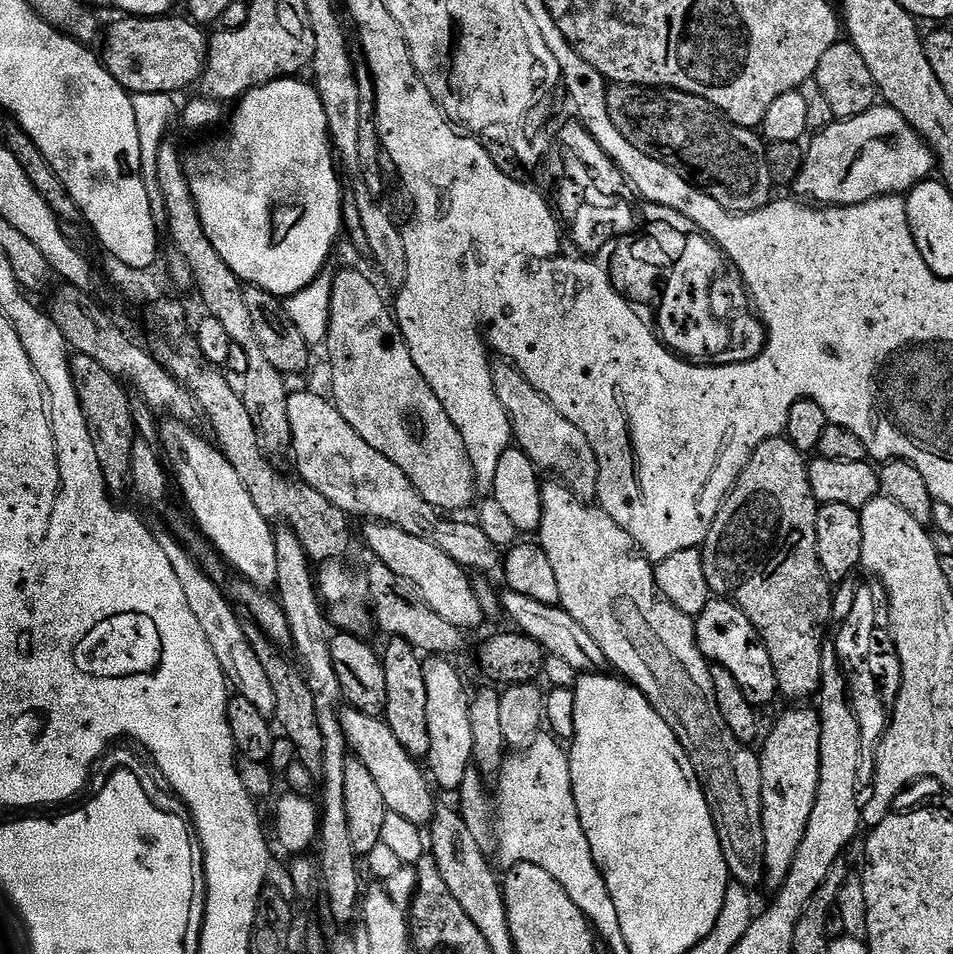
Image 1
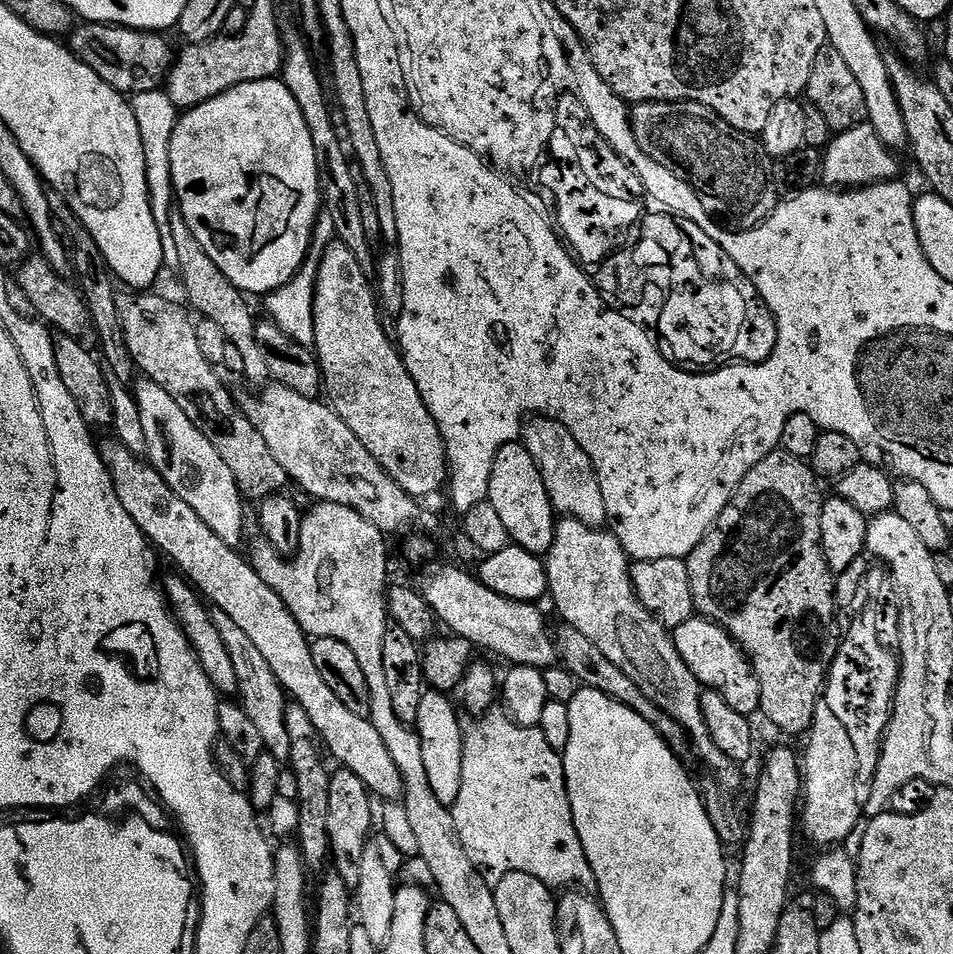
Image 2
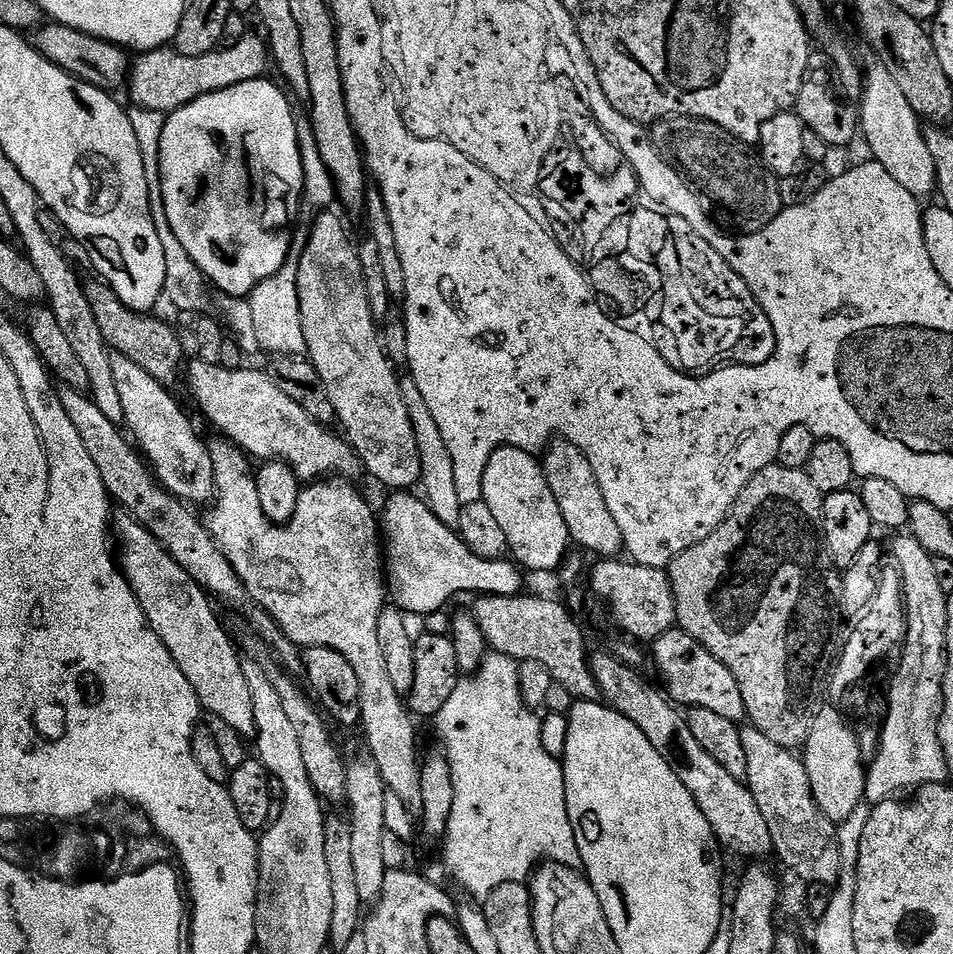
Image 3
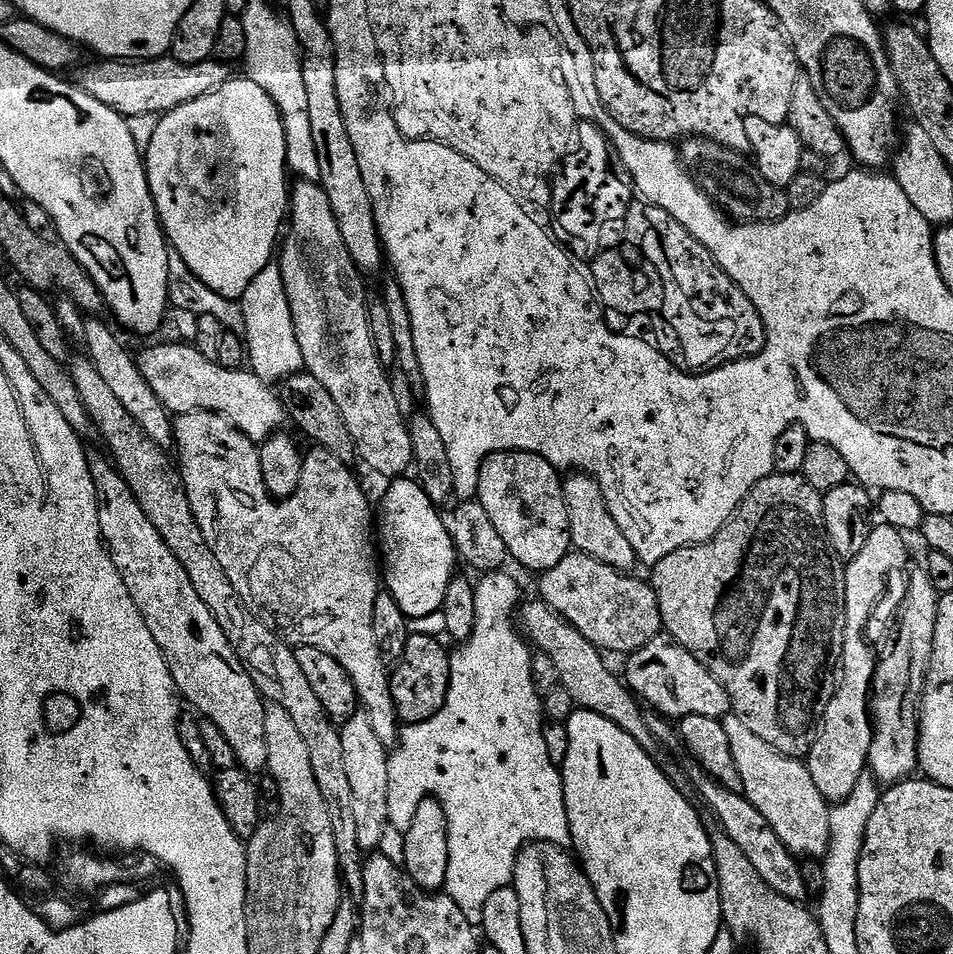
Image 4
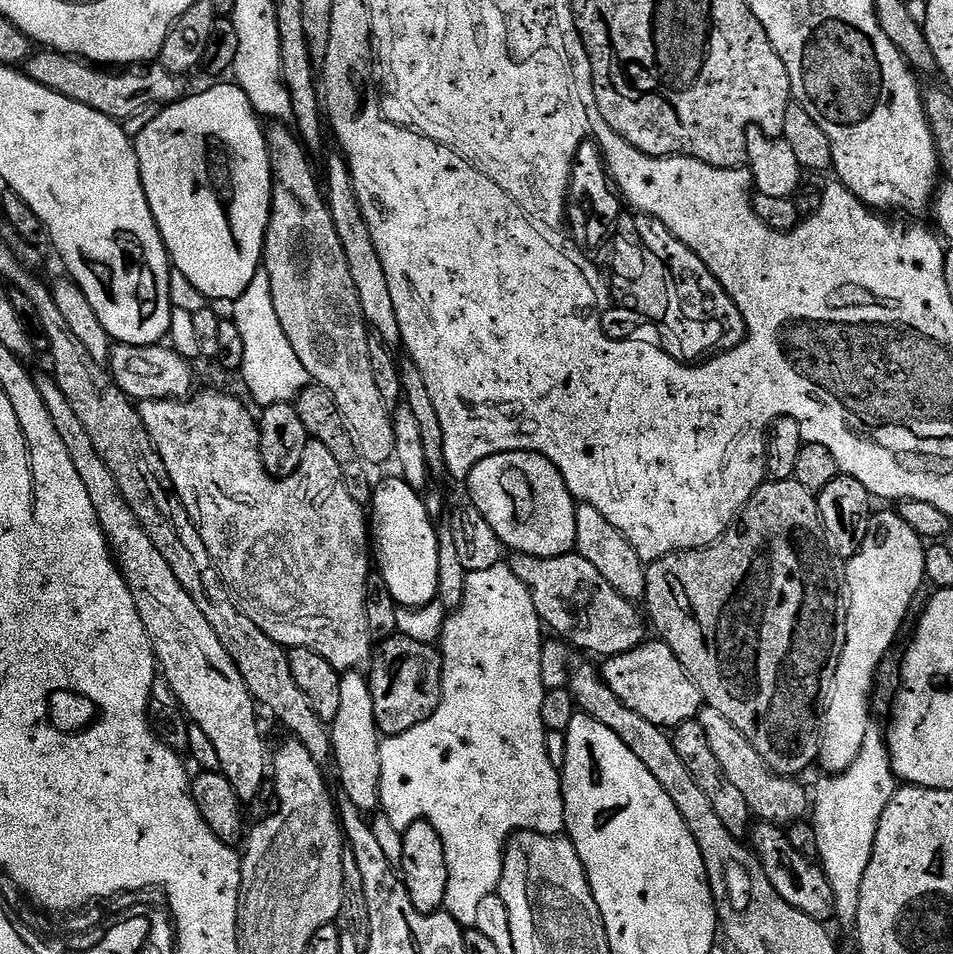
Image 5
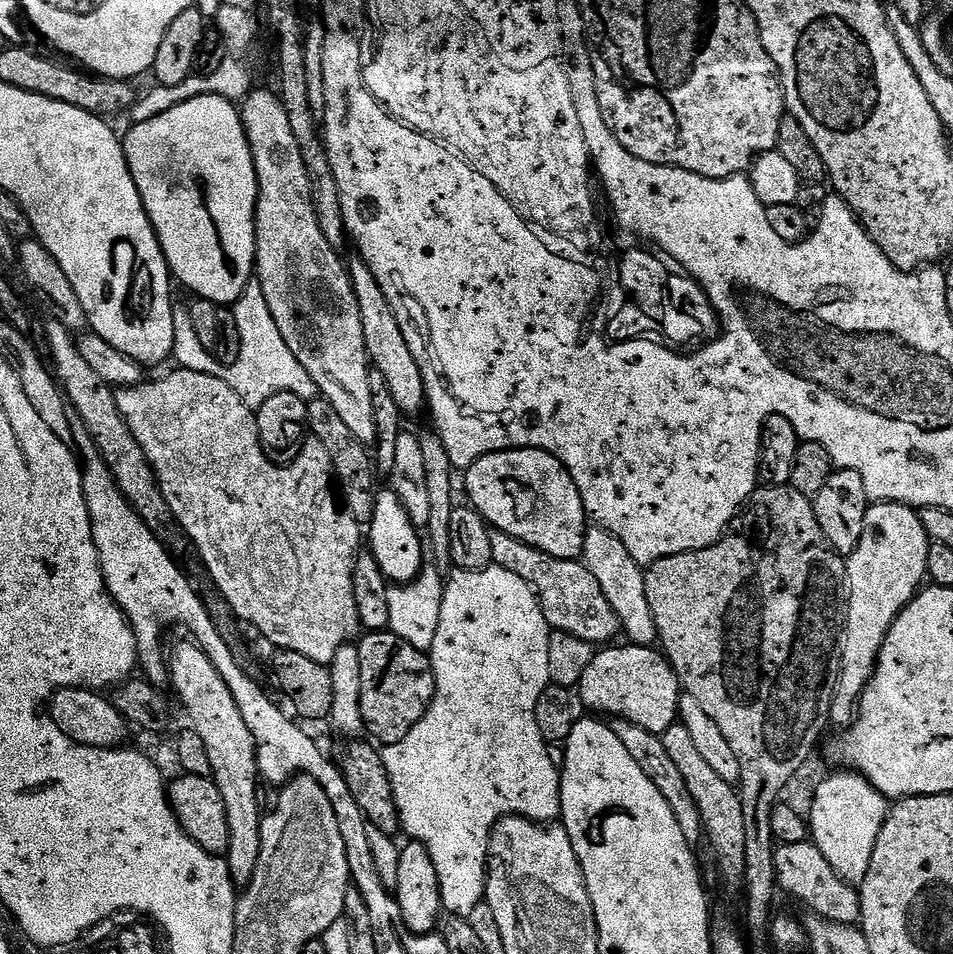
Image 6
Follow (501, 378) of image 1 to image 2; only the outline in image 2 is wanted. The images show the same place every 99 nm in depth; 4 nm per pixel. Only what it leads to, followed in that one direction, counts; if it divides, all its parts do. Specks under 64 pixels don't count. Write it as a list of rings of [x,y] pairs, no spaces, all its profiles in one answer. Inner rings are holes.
[[[549,416],[529,419],[522,428],[522,443],[530,458],[534,458],[542,474],[546,494],[561,517],[577,520],[591,528],[604,528],[609,523],[606,498],[602,498],[602,486],[598,486],[594,466],[586,450],[574,442],[574,434],[570,434],[562,422]]]

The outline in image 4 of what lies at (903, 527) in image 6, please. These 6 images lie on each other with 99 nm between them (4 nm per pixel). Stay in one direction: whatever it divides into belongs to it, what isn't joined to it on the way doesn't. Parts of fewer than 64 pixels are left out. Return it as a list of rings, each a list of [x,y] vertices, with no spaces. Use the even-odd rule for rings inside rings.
[[[880,522],[873,527],[870,538],[866,538],[866,546],[862,546],[862,550],[850,561],[847,561],[846,567],[844,569],[844,577],[846,578],[846,630],[844,631],[844,655],[842,657],[842,671],[838,676],[838,683],[836,685],[836,693],[830,698],[830,702],[824,708],[824,714],[820,722],[820,730],[816,733],[814,738],[814,746],[811,750],[808,751],[806,757],[806,763],[808,769],[810,770],[810,778],[814,778],[814,786],[818,786],[818,790],[822,790],[824,797],[829,800],[829,802],[839,802],[845,800],[846,797],[850,794],[850,790],[854,790],[854,786],[858,786],[858,782],[864,775],[866,775],[866,769],[868,768],[868,755],[870,754],[870,746],[872,745],[872,717],[870,715],[870,697],[872,694],[872,679],[876,673],[876,666],[878,663],[878,652],[875,652],[874,649],[868,645],[869,637],[866,633],[869,631],[870,625],[872,623],[872,615],[874,610],[878,606],[878,602],[882,598],[882,594],[886,590],[888,581],[893,575],[892,572],[895,568],[900,568],[908,560],[908,544],[906,541],[905,533],[899,532],[896,528],[892,528],[889,524]]]

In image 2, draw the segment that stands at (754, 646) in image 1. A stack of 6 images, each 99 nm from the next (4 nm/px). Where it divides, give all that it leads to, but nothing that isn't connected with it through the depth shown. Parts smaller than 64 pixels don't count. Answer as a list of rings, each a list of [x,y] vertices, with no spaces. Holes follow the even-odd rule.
[[[696,614],[682,622],[682,626],[671,629],[671,634],[678,654],[682,654],[682,662],[690,666],[694,678],[698,678],[705,689],[722,694],[738,714],[752,718],[760,712],[760,687],[752,662],[726,629]]]

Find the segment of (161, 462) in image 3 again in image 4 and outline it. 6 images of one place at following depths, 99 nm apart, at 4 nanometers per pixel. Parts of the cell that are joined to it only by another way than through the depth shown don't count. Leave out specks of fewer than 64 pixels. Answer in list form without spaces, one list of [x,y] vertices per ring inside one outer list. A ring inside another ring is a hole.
[[[100,318],[86,319],[86,334],[82,342],[84,346],[88,346],[87,357],[98,370],[98,374],[102,374],[106,386],[110,386],[110,391],[118,397],[118,402],[122,402],[122,406],[126,406],[126,410],[134,414],[138,426],[142,426],[142,430],[150,434],[152,441],[161,446],[171,445],[174,440],[173,417],[158,398],[158,394],[154,394],[154,390],[150,388],[150,382],[146,382],[134,356],[124,349],[123,342],[112,333],[111,326],[102,321]]]

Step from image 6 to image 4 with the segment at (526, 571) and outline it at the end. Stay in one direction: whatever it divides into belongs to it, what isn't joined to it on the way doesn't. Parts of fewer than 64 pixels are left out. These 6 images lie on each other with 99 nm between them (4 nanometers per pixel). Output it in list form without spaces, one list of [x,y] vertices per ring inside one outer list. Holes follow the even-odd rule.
[[[572,550],[539,580],[539,599],[605,653],[631,654],[661,635],[662,614],[656,592],[647,579],[639,580],[636,574],[620,572],[614,566],[598,562],[598,558],[590,558],[585,552]]]

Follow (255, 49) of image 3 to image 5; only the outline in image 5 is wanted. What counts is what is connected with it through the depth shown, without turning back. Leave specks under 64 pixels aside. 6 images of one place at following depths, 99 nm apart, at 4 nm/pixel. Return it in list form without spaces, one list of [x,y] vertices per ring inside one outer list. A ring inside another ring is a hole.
[[[40,50],[28,57],[26,75],[74,102],[82,102],[82,106],[90,106],[90,110],[98,110],[112,120],[121,122],[129,120],[151,104],[172,105],[186,92],[185,77],[175,76],[158,62],[145,62],[131,70],[109,70],[83,58],[73,58],[64,52],[51,50]]]

